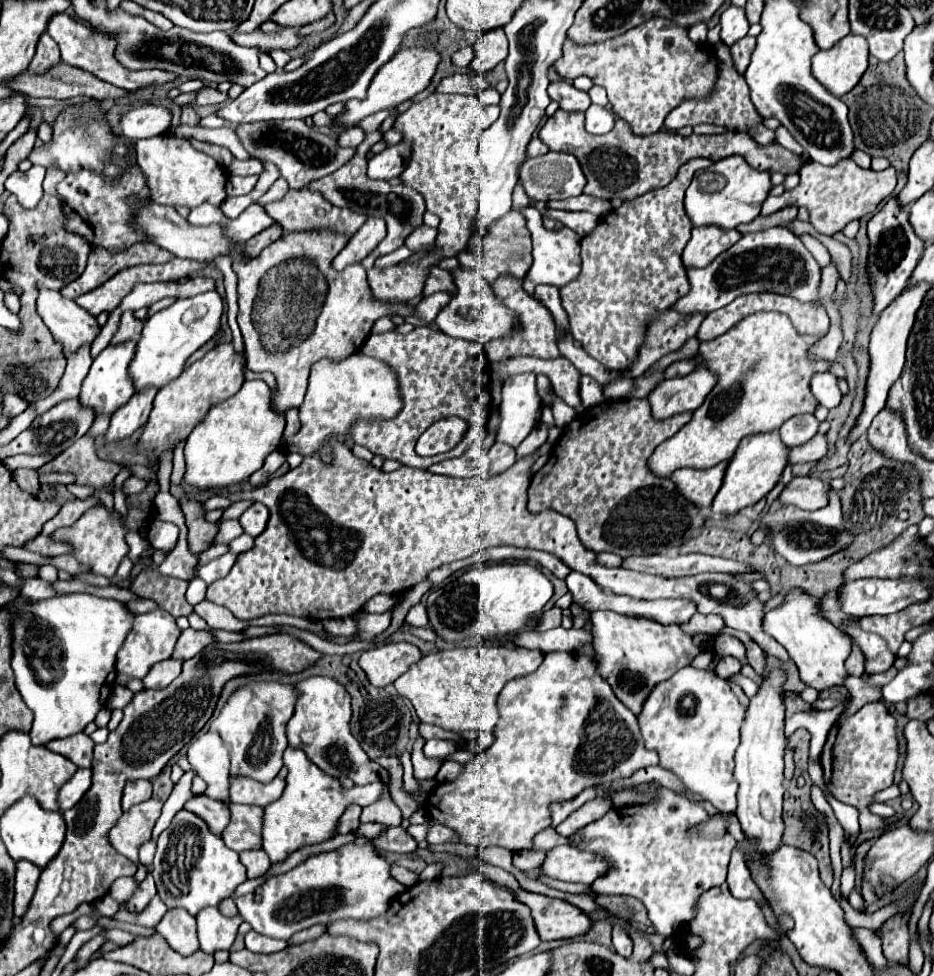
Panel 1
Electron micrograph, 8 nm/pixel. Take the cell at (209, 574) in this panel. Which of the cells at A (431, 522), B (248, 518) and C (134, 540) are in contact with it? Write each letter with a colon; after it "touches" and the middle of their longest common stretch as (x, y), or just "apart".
A: touches (226, 574)
B: apart
C: apart

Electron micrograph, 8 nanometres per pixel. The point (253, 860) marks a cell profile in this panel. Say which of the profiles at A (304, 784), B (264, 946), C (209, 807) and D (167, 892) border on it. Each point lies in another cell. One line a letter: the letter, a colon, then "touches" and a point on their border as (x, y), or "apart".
A: touches (267, 856)
B: apart
C: apart
D: touches (243, 866)

